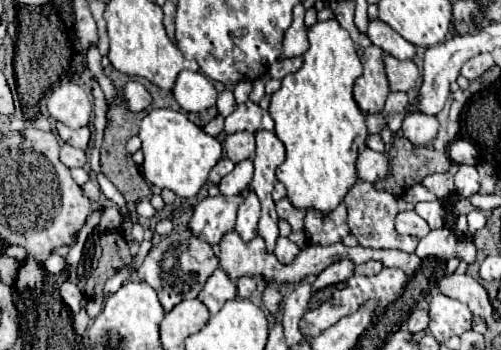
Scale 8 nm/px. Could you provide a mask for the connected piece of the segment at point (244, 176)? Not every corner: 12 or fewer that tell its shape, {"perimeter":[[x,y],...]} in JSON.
{"perimeter":[[251,159],[219,181],[221,195],[237,195],[253,177]]}

